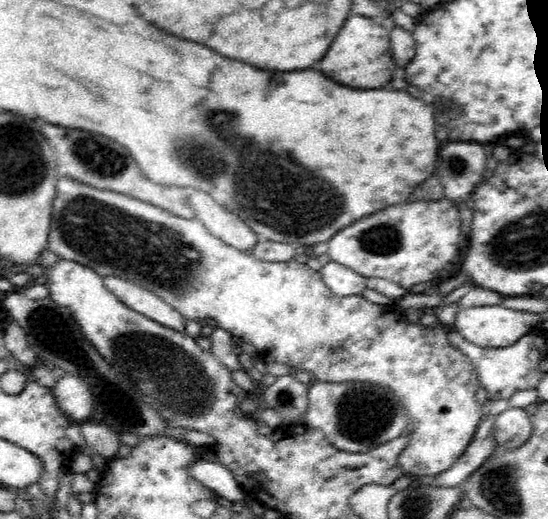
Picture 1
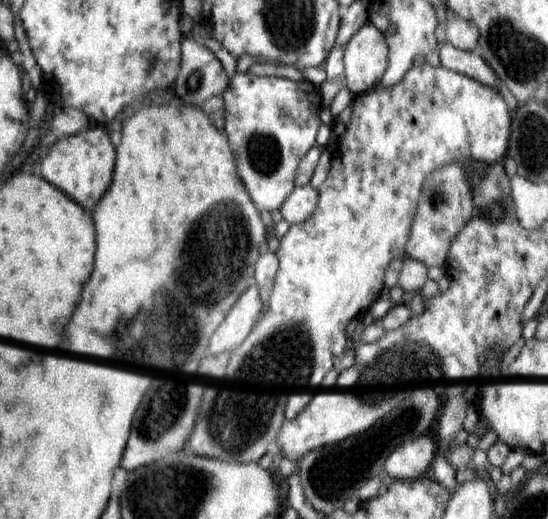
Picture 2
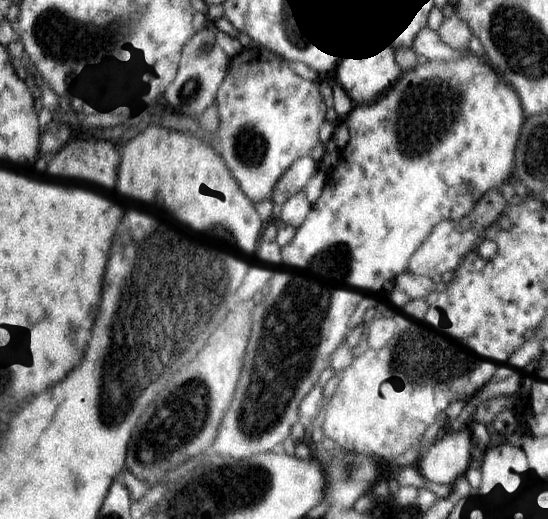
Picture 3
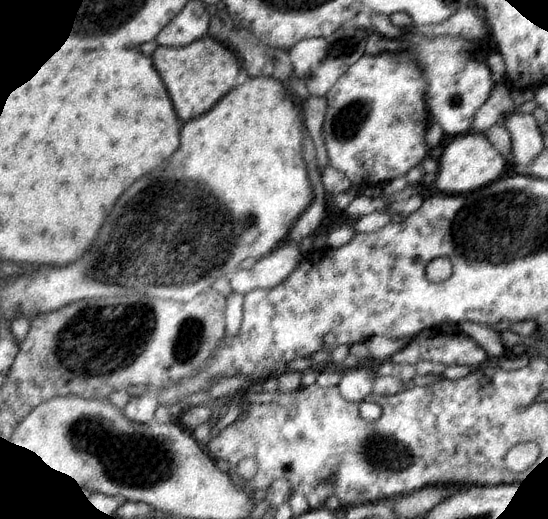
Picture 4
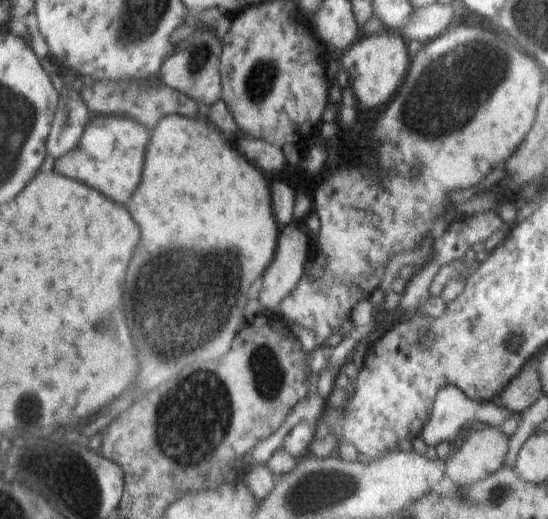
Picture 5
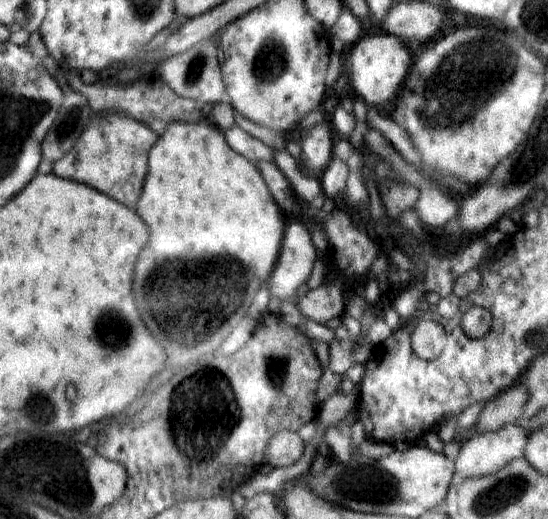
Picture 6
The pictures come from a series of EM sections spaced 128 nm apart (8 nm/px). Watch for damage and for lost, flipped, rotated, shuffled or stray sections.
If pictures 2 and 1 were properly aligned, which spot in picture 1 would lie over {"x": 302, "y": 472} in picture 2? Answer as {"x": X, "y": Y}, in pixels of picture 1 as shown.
{"x": 56, "y": 307}

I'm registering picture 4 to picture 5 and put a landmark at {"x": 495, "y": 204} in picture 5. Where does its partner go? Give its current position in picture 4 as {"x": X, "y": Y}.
{"x": 485, "y": 345}

